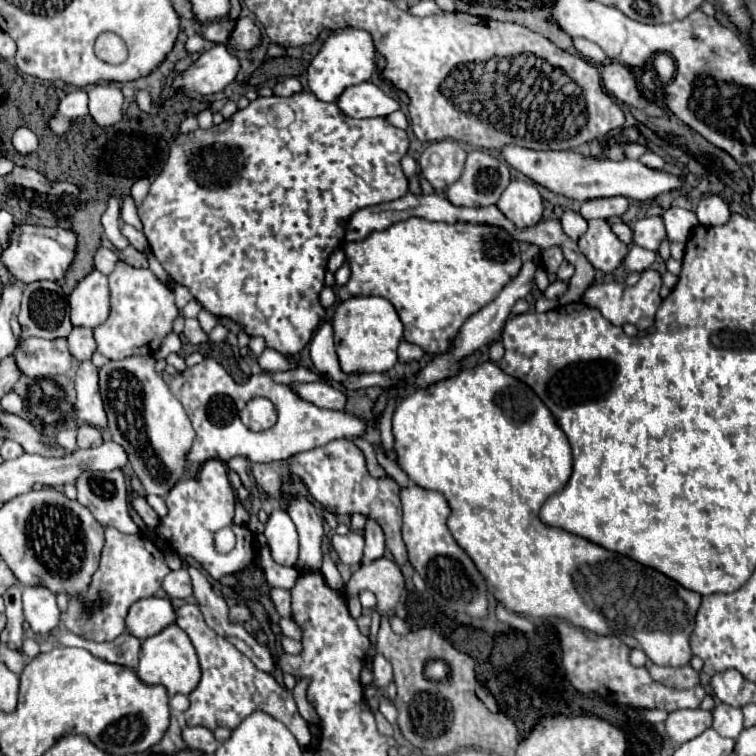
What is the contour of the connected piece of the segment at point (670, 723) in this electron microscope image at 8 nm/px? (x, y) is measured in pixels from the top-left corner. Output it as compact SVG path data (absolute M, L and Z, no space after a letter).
M700 708L694 710L676 710L666 718L666 732L674 746L680 746L698 734L702 734L712 724L712 714Z

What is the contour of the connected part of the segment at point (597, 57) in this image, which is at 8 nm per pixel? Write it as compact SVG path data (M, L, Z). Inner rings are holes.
M574 38L574 46L582 52L582 56L592 60L594 64L604 64L608 60L608 56L602 52L602 48L598 48L598 44L594 44L594 42L588 42L586 38Z

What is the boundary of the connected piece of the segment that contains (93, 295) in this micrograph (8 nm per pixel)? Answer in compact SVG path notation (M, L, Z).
M92 270L70 294L70 322L72 326L96 328L108 318L108 312L108 280L102 272Z

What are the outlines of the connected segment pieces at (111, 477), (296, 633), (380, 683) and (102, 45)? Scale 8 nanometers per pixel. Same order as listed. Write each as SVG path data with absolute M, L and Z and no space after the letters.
M122 470L84 472L76 488L78 502L86 506L102 526L112 526L124 534L140 532L128 512L128 486Z
M282 617L279 620L279 626L281 627L282 634L284 636L301 641L302 632L300 628L298 628L298 625L291 618Z
M378 654L374 658L374 686L388 688L390 682L392 682L392 666L382 654Z
M104 32L96 40L96 56L108 64L120 64L124 56L128 54L126 44L122 42L120 36L112 32Z

